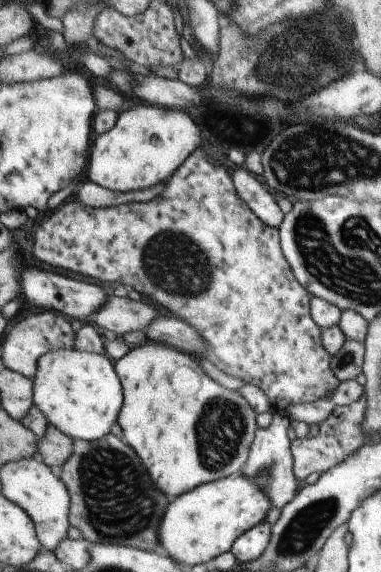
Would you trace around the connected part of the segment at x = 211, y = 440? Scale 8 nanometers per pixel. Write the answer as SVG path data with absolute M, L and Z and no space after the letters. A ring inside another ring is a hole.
M151 343L138 345L116 362L116 373L123 382L125 402L119 425L128 445L136 449L152 482L164 495L179 498L198 486L238 474L246 463L248 445L254 439L254 411L236 390L226 389L210 379L204 369L178 349Z

